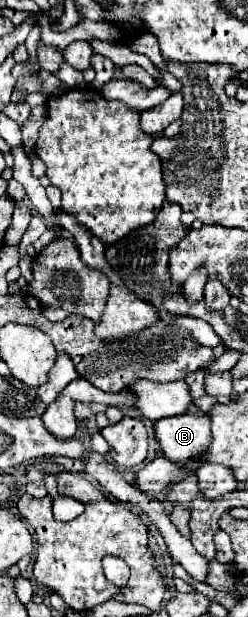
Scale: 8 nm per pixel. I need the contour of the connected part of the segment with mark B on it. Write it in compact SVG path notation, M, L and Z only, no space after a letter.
M194 405L186 415L160 419L154 423L154 431L162 453L170 461L194 471L200 465L196 457L206 451L210 443L210 417Z

